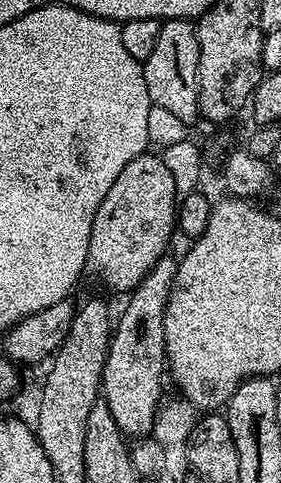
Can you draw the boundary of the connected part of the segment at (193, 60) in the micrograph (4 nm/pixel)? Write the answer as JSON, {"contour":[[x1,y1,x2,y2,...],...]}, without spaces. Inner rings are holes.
{"contour":[[169,19,163,23,161,33,157,33,157,46,149,57,142,60,145,73,145,89,149,89,149,97,154,106,166,109,181,121,194,124,200,118,199,113,199,42,195,32,195,23,189,19]]}

